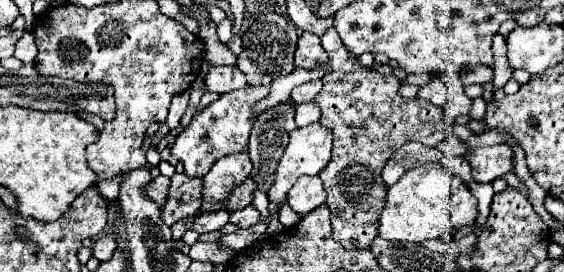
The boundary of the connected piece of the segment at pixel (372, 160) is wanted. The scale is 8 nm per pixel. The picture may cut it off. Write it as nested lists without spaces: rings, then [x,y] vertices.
[[[330,26],[320,40],[334,70],[322,78],[324,86],[314,98],[322,110],[320,124],[328,126],[334,134],[332,160],[318,174],[328,192],[326,204],[332,212],[332,236],[344,248],[370,248],[370,242],[378,234],[378,218],[386,202],[386,186],[382,186],[380,176],[386,158],[410,140],[436,146],[452,134],[452,126],[434,104],[422,98],[402,98],[398,94],[400,80],[394,74],[384,76],[372,68],[364,68],[358,58],[342,46],[334,26]]]

